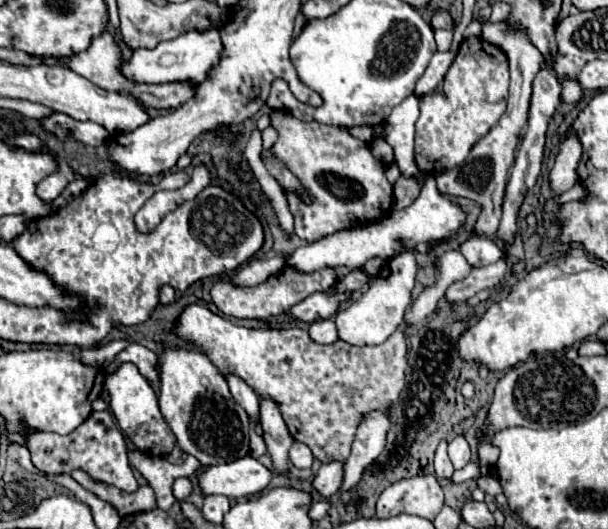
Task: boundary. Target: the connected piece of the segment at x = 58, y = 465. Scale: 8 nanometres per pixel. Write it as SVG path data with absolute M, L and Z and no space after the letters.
M109 409L101 411L101 413L93 411L91 417L87 417L87 421L69 435L37 431L37 433L29 433L25 441L31 451L31 459L33 459L35 467L49 475L51 473L71 473L73 469L85 469L93 479L103 481L107 485L115 485L121 491L133 493L139 487L133 477L129 459L127 459L127 447L125 447L123 433L115 425L115 419Z

